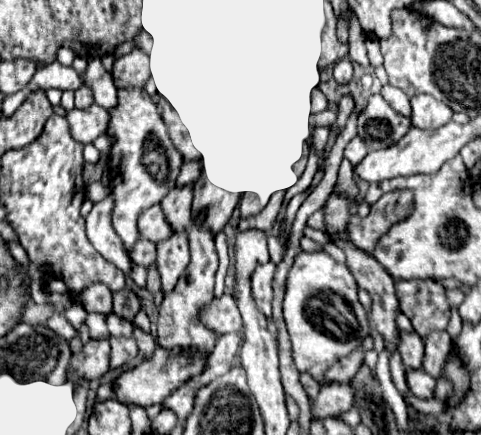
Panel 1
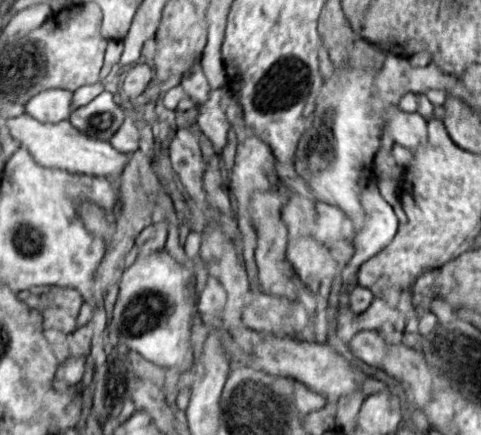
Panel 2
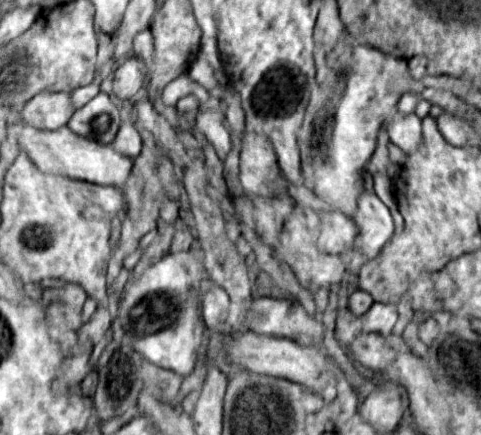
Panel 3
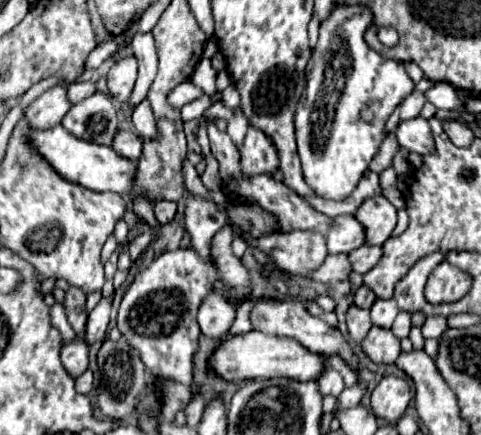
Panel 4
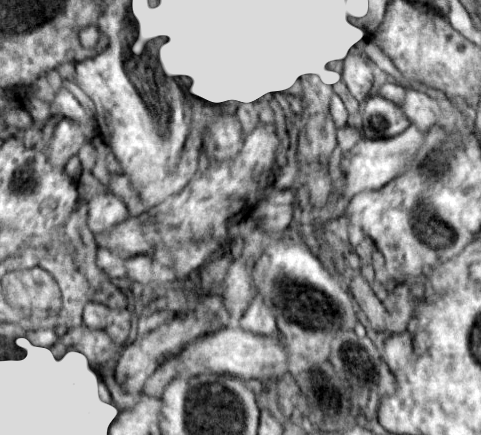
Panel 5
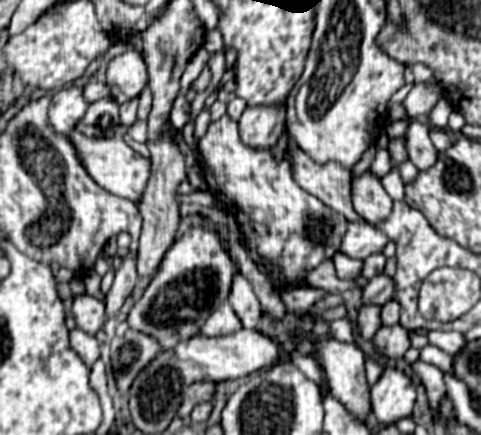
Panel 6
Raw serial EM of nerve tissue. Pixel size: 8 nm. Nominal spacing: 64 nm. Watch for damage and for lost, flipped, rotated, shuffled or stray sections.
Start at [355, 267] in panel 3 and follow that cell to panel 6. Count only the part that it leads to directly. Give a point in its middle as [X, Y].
[374, 266]

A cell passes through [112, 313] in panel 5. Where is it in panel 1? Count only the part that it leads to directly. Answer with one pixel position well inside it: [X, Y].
[145, 344]

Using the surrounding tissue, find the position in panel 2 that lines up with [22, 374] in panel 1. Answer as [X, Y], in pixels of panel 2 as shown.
[463, 370]

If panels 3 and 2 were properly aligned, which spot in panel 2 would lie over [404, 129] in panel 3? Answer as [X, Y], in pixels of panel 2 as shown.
[410, 131]

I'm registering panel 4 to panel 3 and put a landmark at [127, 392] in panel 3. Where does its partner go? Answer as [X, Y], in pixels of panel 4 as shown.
[123, 396]

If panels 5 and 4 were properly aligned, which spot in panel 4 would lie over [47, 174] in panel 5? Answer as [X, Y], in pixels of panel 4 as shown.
[443, 170]

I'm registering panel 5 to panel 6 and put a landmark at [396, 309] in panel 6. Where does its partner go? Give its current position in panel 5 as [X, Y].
[84, 309]

